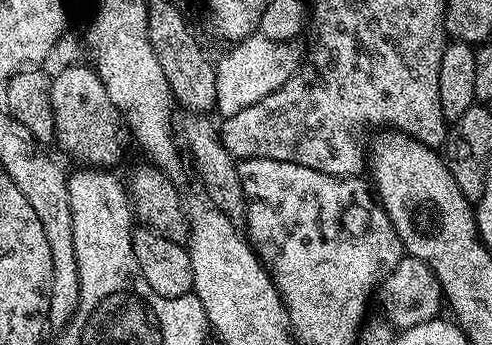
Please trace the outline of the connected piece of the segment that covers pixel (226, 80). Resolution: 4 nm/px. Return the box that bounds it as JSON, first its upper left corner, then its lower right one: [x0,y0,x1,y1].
[216,33,303,116]

